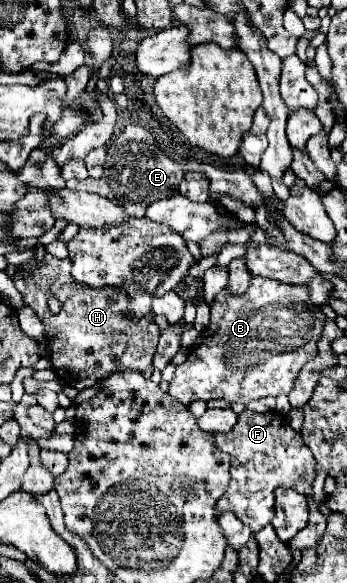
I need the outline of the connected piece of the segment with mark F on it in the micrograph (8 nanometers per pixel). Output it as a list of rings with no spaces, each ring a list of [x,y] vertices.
[[[244,410],[238,414],[238,422],[234,424],[234,428],[230,432],[212,432],[214,436],[214,444],[218,448],[222,448],[224,452],[232,454],[232,468],[230,468],[230,490],[226,490],[226,494],[218,500],[216,508],[218,510],[232,510],[234,514],[238,514],[238,518],[248,524],[254,532],[262,530],[274,514],[274,490],[278,486],[290,486],[292,490],[304,494],[304,496],[312,496],[312,484],[316,480],[316,460],[312,458],[312,452],[304,446],[300,432],[296,432],[290,424],[288,418],[278,414],[278,412],[266,412],[266,414],[256,414],[250,410]]]

